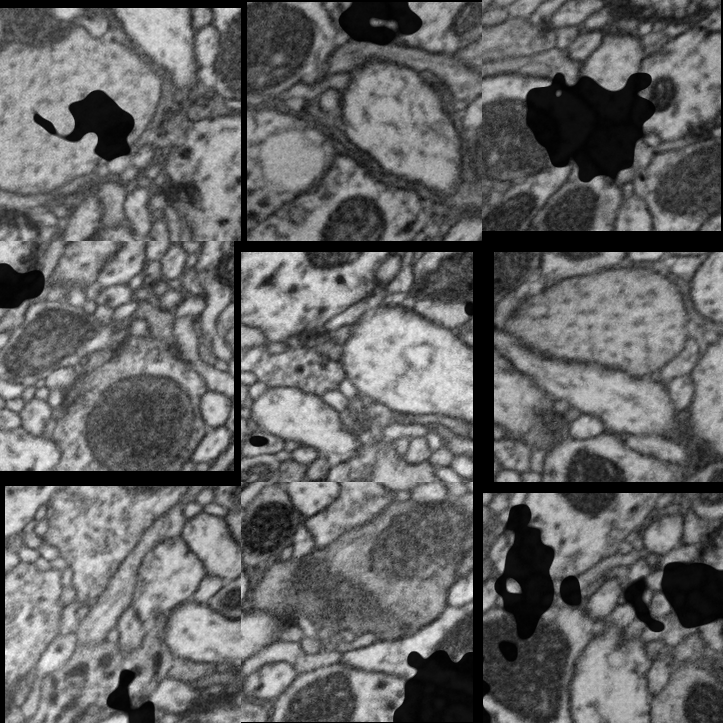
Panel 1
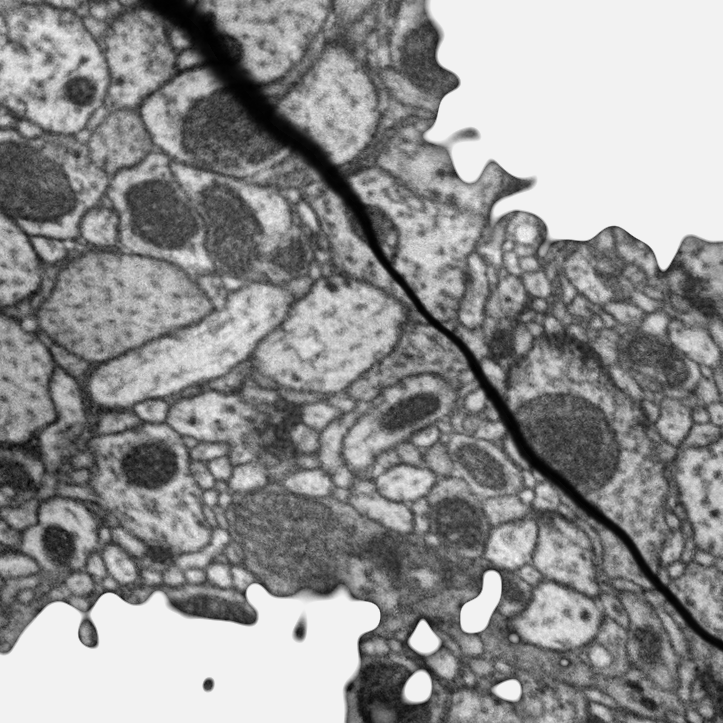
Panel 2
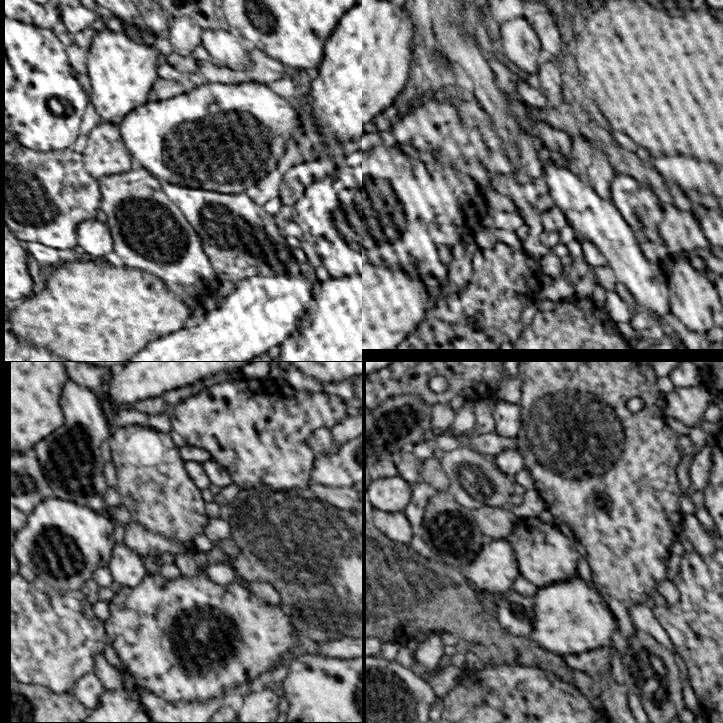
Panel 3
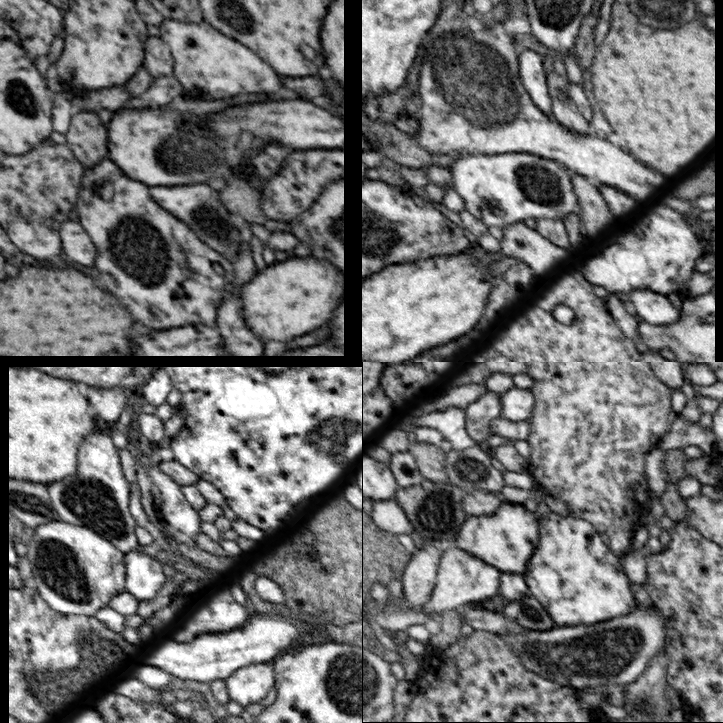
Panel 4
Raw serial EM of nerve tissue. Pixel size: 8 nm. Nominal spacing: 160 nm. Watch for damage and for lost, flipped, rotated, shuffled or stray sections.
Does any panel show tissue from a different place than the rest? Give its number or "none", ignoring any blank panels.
none

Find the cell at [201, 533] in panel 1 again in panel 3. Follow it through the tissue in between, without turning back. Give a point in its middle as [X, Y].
[495, 569]

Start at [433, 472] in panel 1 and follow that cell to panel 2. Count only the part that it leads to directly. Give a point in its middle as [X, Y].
[329, 452]

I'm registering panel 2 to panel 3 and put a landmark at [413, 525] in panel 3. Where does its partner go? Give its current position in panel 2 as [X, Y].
[420, 515]

